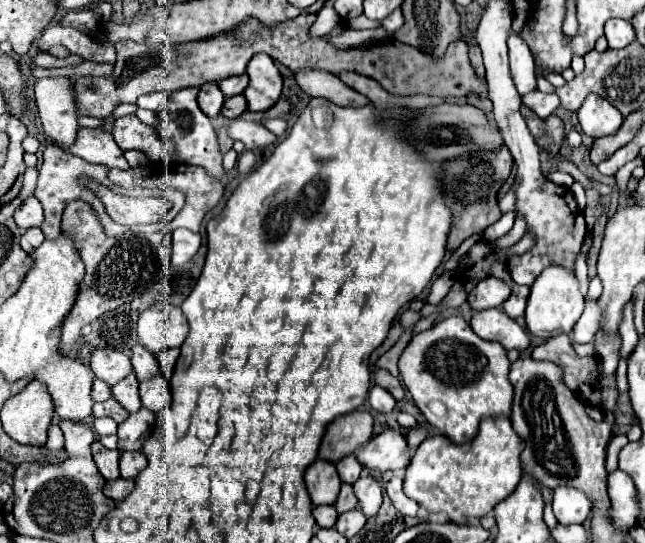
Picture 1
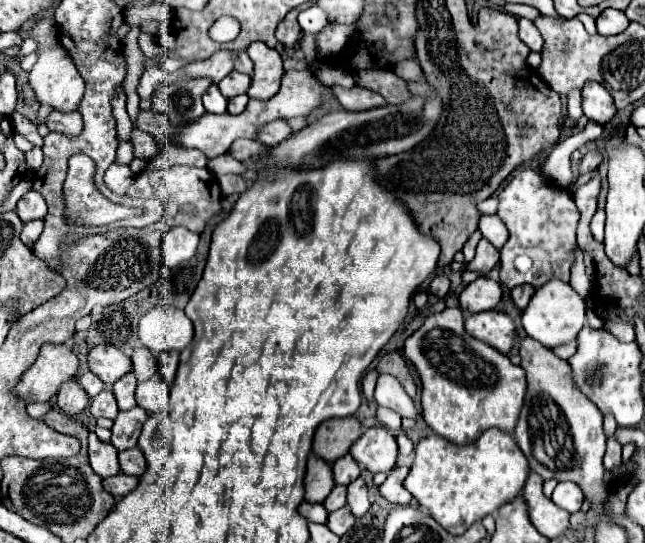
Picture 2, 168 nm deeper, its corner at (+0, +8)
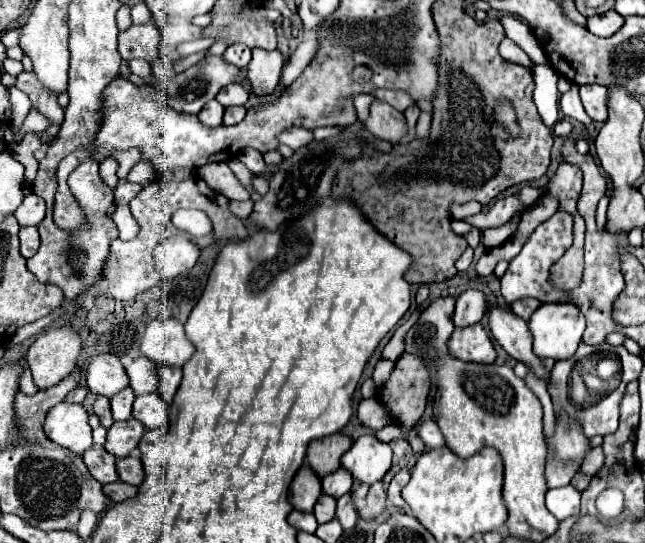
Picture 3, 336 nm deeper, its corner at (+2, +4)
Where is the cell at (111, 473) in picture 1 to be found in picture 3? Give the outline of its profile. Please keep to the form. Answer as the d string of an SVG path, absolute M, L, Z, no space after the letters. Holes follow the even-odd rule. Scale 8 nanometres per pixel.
M92 446L88 452L84 452L84 464L88 466L90 474L100 482L100 484L110 484L118 480L118 472L116 472L116 458L106 452L104 448L96 448Z

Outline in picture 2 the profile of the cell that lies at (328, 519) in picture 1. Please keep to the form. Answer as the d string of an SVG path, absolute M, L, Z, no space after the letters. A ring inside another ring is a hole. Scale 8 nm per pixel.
M302 502L298 506L298 514L304 516L308 522L318 522L318 524L326 524L326 520L328 520L328 512L322 508L322 504Z

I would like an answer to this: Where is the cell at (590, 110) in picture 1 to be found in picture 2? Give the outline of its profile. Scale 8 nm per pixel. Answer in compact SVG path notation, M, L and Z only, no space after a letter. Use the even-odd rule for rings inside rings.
M586 82L582 88L582 108L586 118L606 124L614 118L616 106L610 92L598 82Z

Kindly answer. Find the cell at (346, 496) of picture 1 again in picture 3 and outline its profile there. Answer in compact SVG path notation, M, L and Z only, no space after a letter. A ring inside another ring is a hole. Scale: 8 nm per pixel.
M322 494L320 500L314 506L314 516L316 516L318 524L324 524L324 522L332 520L336 516L336 498L332 498L328 494Z

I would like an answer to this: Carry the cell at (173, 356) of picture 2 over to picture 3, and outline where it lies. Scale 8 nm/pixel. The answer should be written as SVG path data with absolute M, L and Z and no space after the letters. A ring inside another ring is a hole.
M158 366L158 376L160 376L160 382L158 382L158 392L160 396L164 398L166 404L172 402L178 386L180 386L180 380L182 380L182 368L172 368L172 366Z

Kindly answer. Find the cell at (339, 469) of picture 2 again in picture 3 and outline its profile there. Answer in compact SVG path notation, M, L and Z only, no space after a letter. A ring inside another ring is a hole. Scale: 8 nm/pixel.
M338 468L336 472L332 472L332 474L322 478L322 490L324 490L324 494L340 498L340 496L350 492L352 482L354 482L352 474L346 468Z

